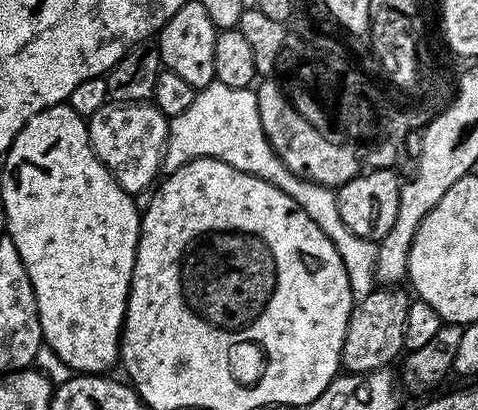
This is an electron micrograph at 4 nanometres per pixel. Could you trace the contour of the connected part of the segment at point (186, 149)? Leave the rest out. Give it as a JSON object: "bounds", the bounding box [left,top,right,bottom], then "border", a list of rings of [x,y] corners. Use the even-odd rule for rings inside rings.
{"bounds":[163,83,376,300],"border":[[[211,83],[197,90],[186,113],[178,113],[178,117],[169,119],[163,170],[168,173],[177,171],[182,169],[182,165],[195,159],[226,161],[226,165],[234,165],[234,169],[250,173],[282,189],[282,193],[289,195],[308,214],[310,221],[314,221],[314,225],[318,225],[318,229],[322,229],[322,233],[330,237],[334,249],[338,249],[338,257],[342,257],[342,265],[350,281],[353,300],[365,299],[370,292],[376,290],[376,243],[346,229],[346,221],[342,221],[342,213],[338,213],[338,201],[333,188],[301,179],[293,171],[286,169],[286,165],[280,160],[278,153],[274,153],[270,141],[264,136],[262,117],[258,117],[258,97],[252,87],[230,89],[230,85]]]}

